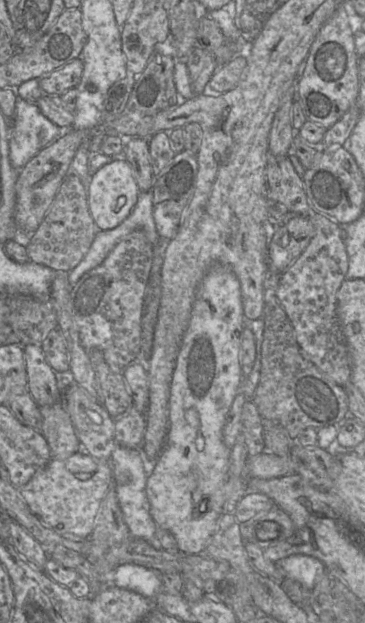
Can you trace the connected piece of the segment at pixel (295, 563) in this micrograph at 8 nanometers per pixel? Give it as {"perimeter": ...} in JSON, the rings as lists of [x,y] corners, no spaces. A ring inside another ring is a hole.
{"perimeter":[[[302,554],[291,555],[276,564],[285,576],[300,582],[309,590],[313,590],[327,572],[319,559]]]}

